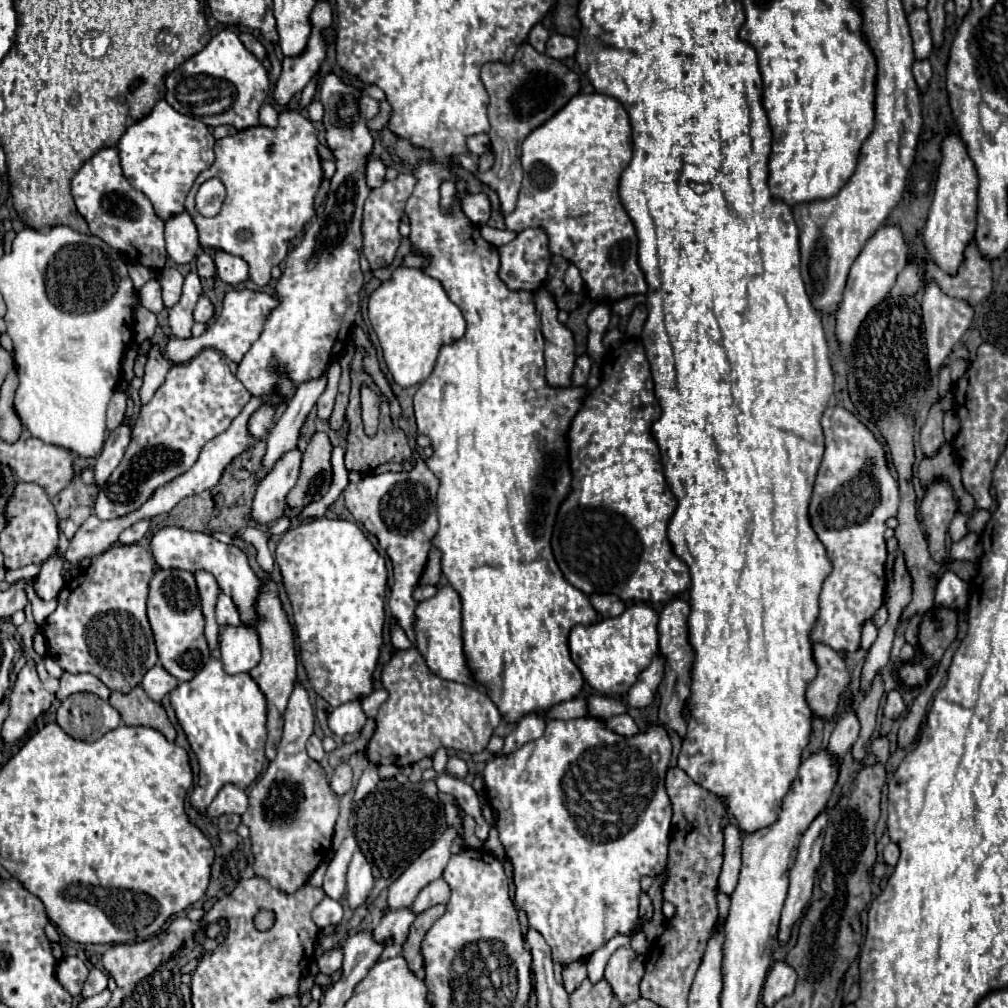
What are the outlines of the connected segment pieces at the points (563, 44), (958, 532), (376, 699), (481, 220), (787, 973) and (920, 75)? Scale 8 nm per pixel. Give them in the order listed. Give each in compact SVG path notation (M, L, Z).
M551 34L551 38L547 40L547 50L545 54L555 58L555 60L563 60L573 56L577 50L577 42L569 36L561 36L561 34Z
M957 512L957 514L955 514L955 518L953 518L951 526L949 526L949 534L951 534L953 542L961 540L961 538L969 532L969 530L967 530L967 520L969 520L969 516L963 514L963 512Z
M375 690L371 696L367 696L367 698L363 698L361 700L361 706L363 706L363 710L365 710L365 714L369 716L369 718L375 718L375 714L377 714L377 710L379 710L379 706L385 702L389 698L389 694L387 694L387 690Z
M483 192L459 194L459 206L461 206L463 214L477 226L481 226L489 220L491 204L489 204L489 198Z
M783 960L775 962L767 974L765 986L763 986L763 1004L771 1006L783 996L793 994L797 982L797 972Z
M915 60L913 62L913 76L915 76L919 88L925 90L927 82L931 78L931 66L929 66L929 62L927 60Z

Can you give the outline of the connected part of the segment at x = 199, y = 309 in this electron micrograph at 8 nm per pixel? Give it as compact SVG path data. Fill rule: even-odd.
M201 296L199 302L197 302L197 306L195 306L195 310L193 310L193 318L195 318L195 322L207 324L207 322L211 320L211 316L213 316L213 304L209 302L209 298Z

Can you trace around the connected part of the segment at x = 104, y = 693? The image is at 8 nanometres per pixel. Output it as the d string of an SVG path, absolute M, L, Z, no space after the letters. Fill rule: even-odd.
M65 672L61 676L61 686L59 686L55 696L59 700L65 700L67 696L77 694L77 692L91 692L91 694L97 694L101 700L109 700L109 694L111 694L111 690L93 674L71 674L71 672Z

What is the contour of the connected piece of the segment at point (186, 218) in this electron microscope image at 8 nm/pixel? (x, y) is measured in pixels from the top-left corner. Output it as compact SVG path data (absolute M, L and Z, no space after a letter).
M187 210L169 216L165 222L167 254L175 264L189 264L199 250L199 234Z

